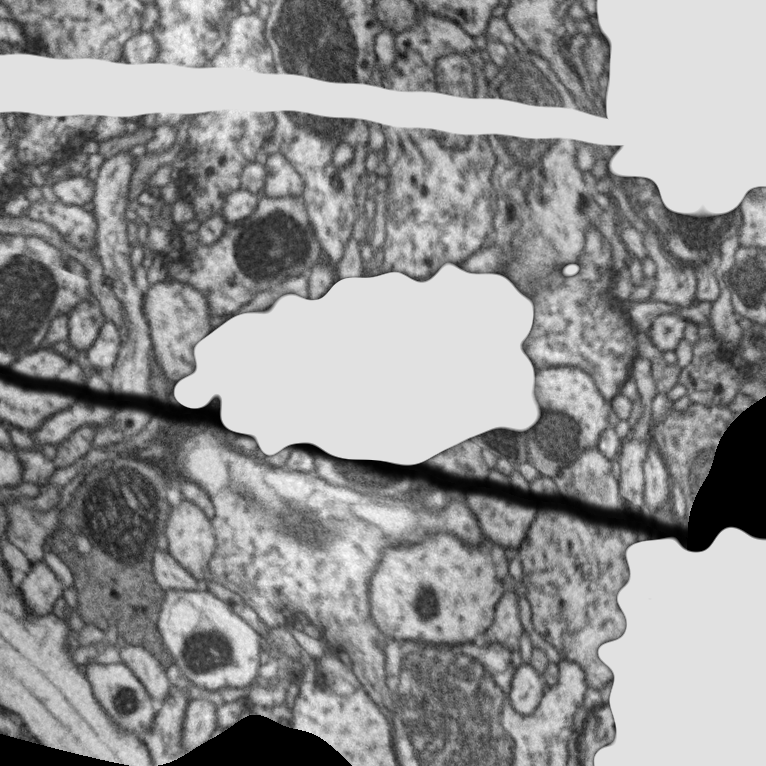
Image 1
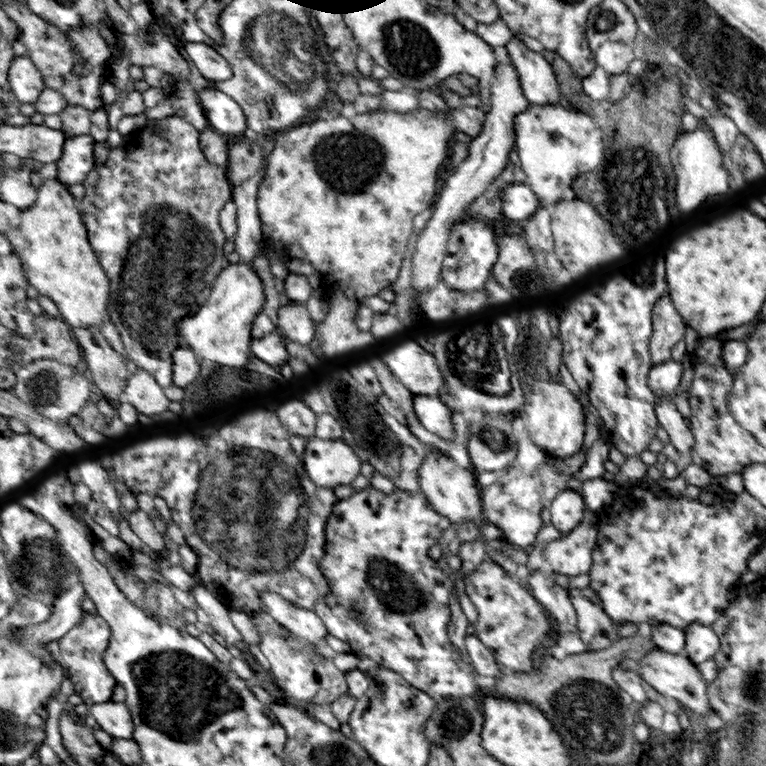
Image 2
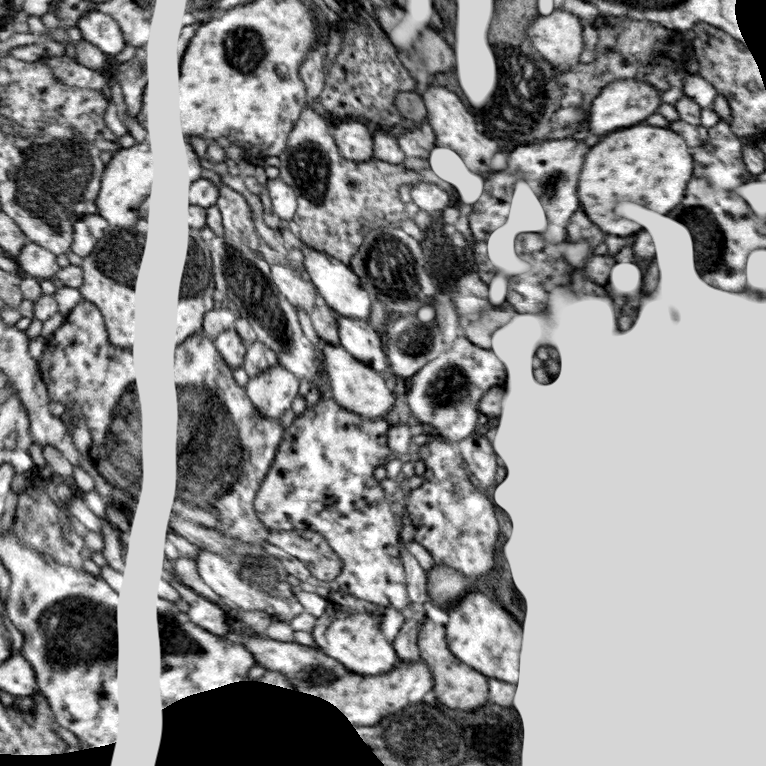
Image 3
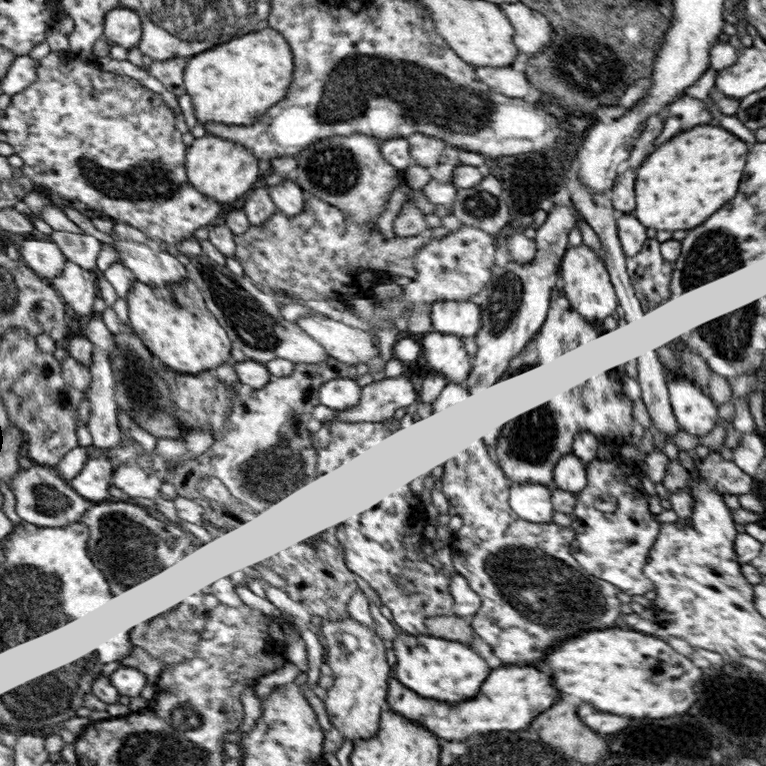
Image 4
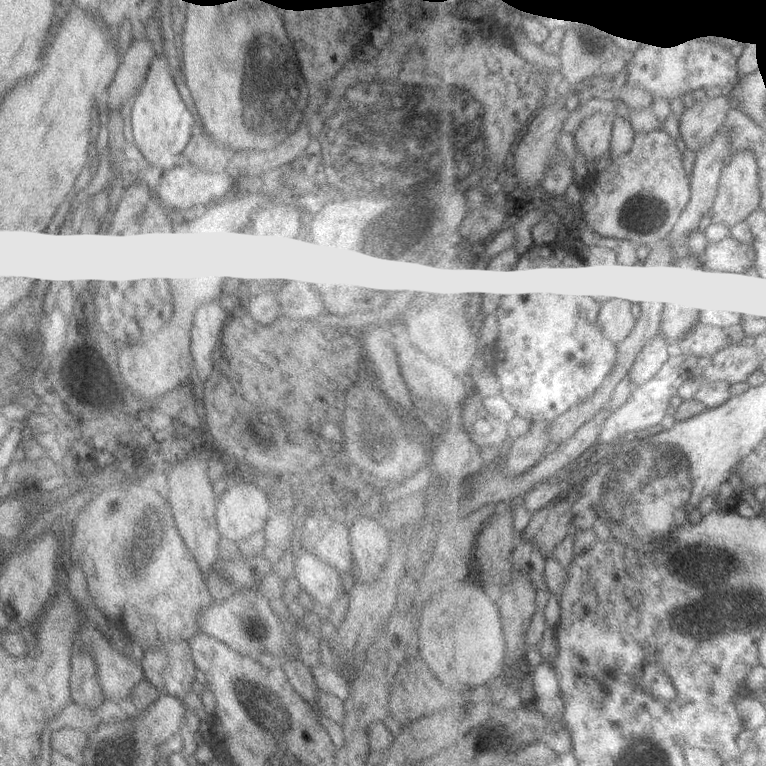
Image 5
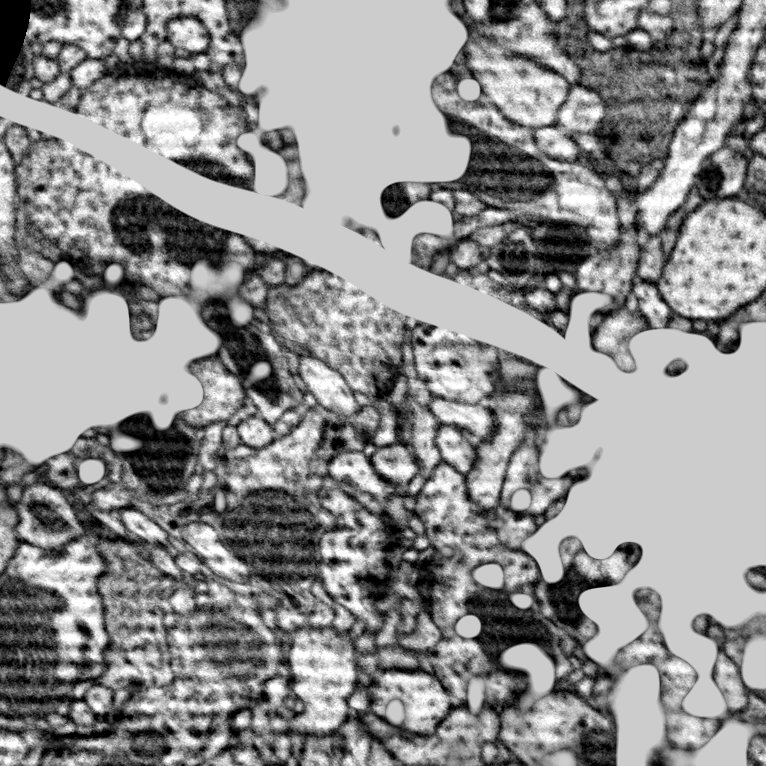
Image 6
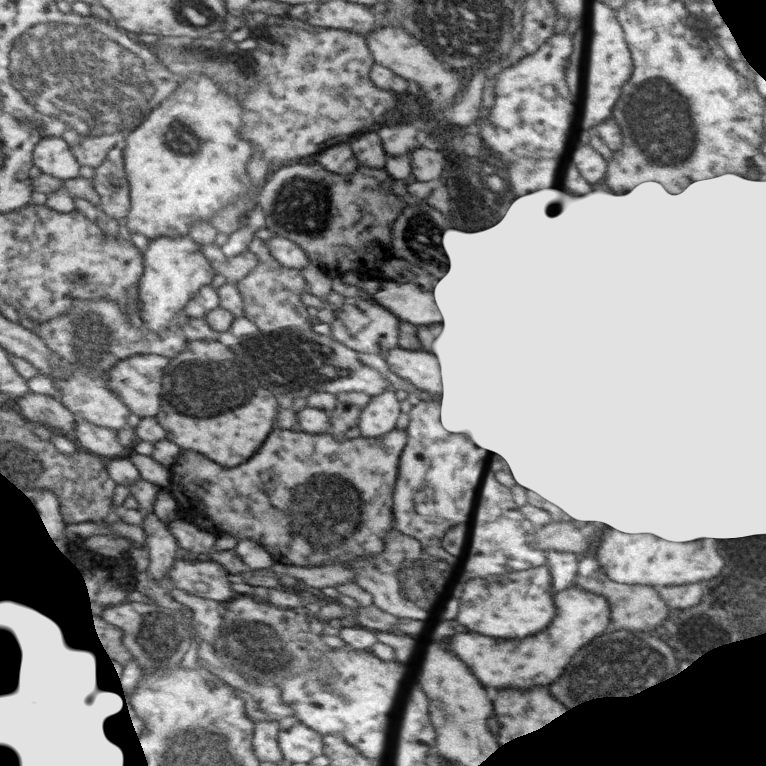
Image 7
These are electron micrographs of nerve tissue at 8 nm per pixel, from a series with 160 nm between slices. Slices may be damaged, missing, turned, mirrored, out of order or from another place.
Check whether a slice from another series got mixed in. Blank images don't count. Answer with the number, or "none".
5

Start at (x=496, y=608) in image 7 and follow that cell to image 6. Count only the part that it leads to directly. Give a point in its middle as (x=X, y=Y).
(x=416, y=701)

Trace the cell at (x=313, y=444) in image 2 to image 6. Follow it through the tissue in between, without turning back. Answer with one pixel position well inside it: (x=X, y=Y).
(x=356, y=470)

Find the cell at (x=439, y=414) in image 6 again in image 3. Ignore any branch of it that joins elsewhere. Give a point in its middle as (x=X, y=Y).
(x=340, y=286)

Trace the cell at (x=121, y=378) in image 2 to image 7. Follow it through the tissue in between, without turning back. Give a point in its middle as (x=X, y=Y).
(x=40, y=408)

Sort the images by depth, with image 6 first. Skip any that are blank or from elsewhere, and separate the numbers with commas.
6, 4, 1, 7, 3, 2

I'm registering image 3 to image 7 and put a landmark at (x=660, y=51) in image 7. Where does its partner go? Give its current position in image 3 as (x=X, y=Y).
(x=717, y=190)

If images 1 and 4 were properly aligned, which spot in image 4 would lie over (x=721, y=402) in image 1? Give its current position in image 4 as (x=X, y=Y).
(x=19, y=360)

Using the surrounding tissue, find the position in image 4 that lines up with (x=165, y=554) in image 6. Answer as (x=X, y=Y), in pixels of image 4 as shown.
(x=176, y=510)

